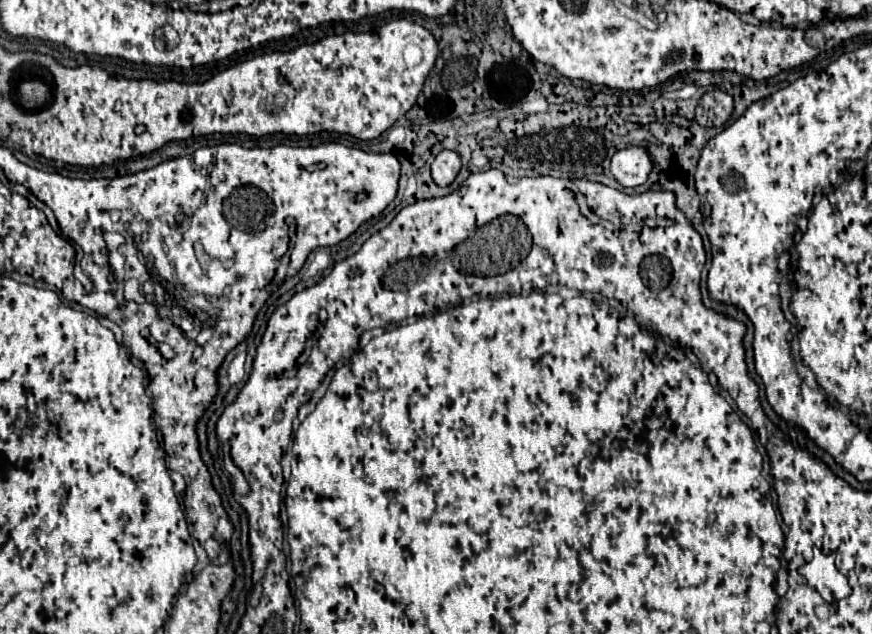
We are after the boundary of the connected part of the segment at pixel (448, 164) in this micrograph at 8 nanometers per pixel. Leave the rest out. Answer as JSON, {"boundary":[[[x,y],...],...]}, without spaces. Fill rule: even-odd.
{"boundary":[[[441,151],[431,165],[433,181],[439,187],[451,185],[457,179],[459,171],[461,171],[461,157],[455,151]]]}

